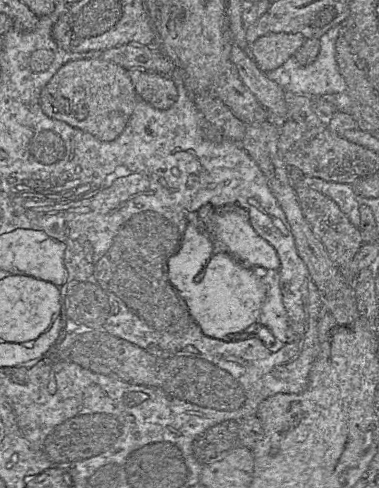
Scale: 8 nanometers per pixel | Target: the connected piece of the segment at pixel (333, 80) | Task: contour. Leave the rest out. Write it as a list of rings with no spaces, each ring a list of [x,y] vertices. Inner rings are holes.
[[[342,24],[336,25],[320,37],[320,51],[313,63],[302,65],[295,56],[292,56],[283,65],[265,74],[285,91],[300,96],[317,97],[346,92],[347,85],[339,72],[335,58],[335,42],[341,33],[341,29]]]

